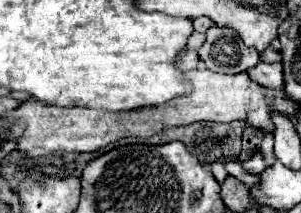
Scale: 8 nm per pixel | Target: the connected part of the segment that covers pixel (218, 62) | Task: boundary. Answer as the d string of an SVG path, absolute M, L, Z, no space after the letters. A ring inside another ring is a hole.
M213 25L207 33L199 57L203 67L217 73L243 73L247 67L259 63L259 53L255 47L247 47L243 39L231 27Z

